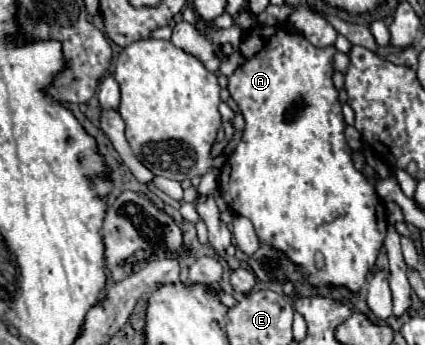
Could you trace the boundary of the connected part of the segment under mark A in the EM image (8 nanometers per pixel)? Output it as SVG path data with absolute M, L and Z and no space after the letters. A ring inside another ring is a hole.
M254 26L248 32L244 32L242 42L240 42L242 64L230 76L228 90L230 90L232 100L238 104L238 108L240 108L244 120L246 120L246 128L244 128L242 140L238 142L236 150L230 154L230 158L224 164L224 172L220 174L220 194L226 200L226 204L232 208L234 214L244 216L244 218L248 218L254 224L256 234L258 234L258 238L262 242L272 244L274 248L280 248L282 252L288 252L288 258L294 264L300 264L300 270L308 270L310 272L308 274L308 282L312 286L338 284L338 286L346 286L346 288L358 292L364 286L366 276L372 270L372 266L376 262L376 256L378 256L378 252L380 252L380 248L384 244L386 226L388 224L386 224L386 206L384 206L382 198L376 194L376 190L366 180L366 176L360 170L356 170L354 164L352 164L352 150L350 150L350 146L346 144L346 138L344 138L346 122L344 122L344 116L342 116L340 100L338 100L338 90L334 88L334 82L332 82L332 74L334 74L334 62L332 60L334 60L334 54L336 54L334 46L316 48L302 34L290 32L284 26ZM316 254L320 254L324 258L322 272L318 272Z

